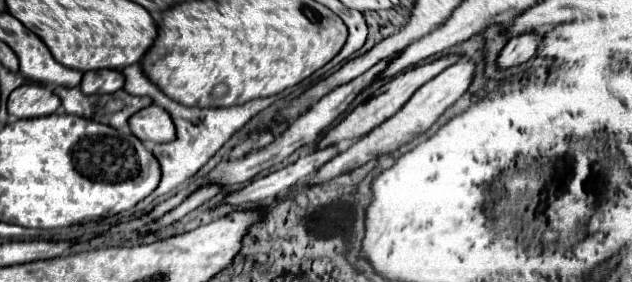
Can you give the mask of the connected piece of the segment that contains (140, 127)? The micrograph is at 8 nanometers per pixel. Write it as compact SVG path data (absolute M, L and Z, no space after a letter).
M156 104L136 112L128 120L128 124L130 124L130 132L142 142L162 144L174 140L174 124L170 116Z

